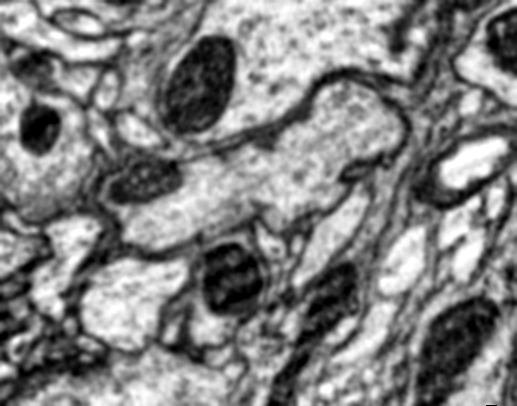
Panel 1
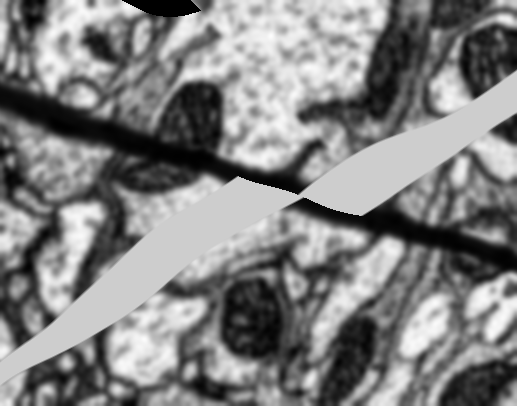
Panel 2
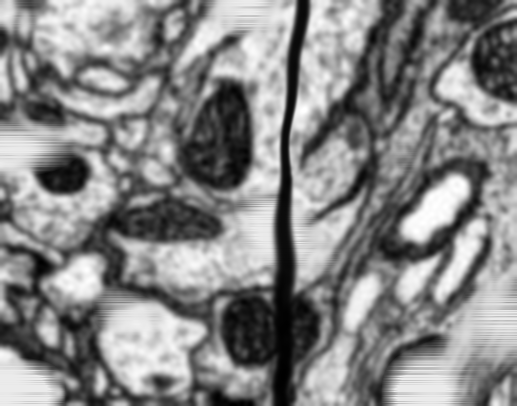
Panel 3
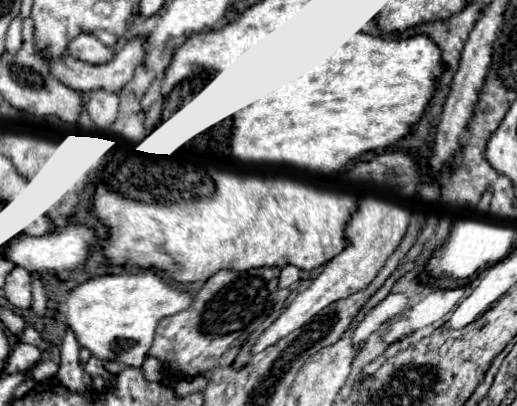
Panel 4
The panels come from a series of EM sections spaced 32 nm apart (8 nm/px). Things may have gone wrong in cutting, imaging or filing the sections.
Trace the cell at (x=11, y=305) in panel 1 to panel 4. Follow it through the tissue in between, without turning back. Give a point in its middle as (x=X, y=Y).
(x=17, y=290)

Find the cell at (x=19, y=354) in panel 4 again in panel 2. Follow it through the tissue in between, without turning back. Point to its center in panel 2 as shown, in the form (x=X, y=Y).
(x=46, y=394)

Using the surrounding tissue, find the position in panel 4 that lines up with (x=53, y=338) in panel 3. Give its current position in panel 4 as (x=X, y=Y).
(x=26, y=302)

